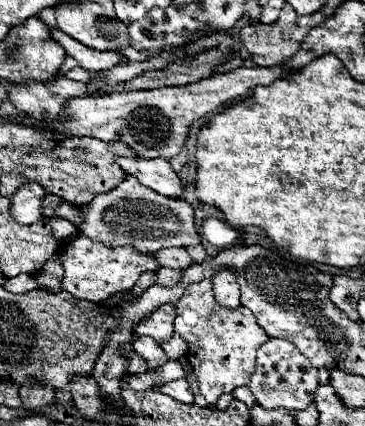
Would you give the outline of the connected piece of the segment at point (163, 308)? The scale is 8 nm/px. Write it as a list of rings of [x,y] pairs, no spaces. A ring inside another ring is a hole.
[[[164,303],[160,305],[150,317],[146,317],[144,321],[140,321],[140,325],[134,329],[134,337],[140,335],[150,335],[154,337],[160,345],[164,341],[168,341],[174,333],[174,319],[176,309],[174,303]]]

